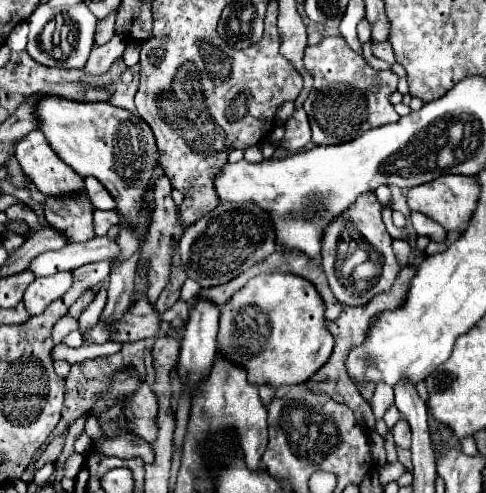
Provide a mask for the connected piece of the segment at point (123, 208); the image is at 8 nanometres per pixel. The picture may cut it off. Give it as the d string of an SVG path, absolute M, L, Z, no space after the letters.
M40 96L36 102L38 128L44 132L50 148L80 176L98 178L118 204L118 214L134 226L142 238L146 234L148 214L144 210L144 196L150 200L148 180L154 176L156 142L152 130L144 120L124 108L108 102L76 102L60 96Z

